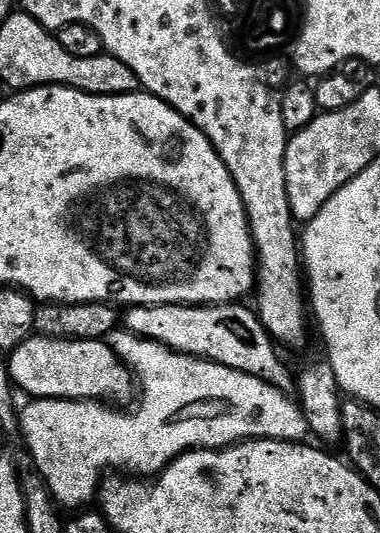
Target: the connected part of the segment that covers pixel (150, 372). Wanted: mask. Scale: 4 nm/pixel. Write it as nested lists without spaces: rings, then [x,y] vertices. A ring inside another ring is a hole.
[[[124,328],[114,330],[107,341],[118,358],[129,367],[139,387],[141,407],[134,414],[124,414],[121,411],[124,409],[114,408],[101,400],[72,398],[38,398],[30,401],[30,406],[19,414],[19,434],[25,437],[25,446],[37,465],[34,466],[36,473],[49,485],[50,494],[62,507],[81,508],[92,503],[89,501],[92,498],[94,501],[103,475],[109,471],[156,476],[187,450],[221,450],[242,440],[301,442],[309,434],[309,425],[300,405],[286,391],[259,382],[255,376],[242,370],[232,370],[223,364],[180,354]]]

